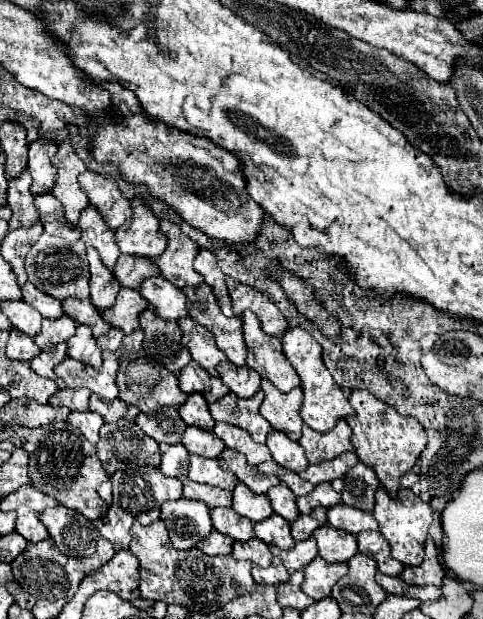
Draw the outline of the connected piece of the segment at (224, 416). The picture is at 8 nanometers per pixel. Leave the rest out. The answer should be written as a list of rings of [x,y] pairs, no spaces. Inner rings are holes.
[[[262,391],[248,399],[238,399],[234,393],[228,393],[220,401],[210,405],[210,413],[216,421],[230,423],[248,431],[256,443],[266,443],[266,435],[270,433],[272,427],[270,423],[266,423],[266,419],[262,419],[258,411],[262,399],[264,399]]]

